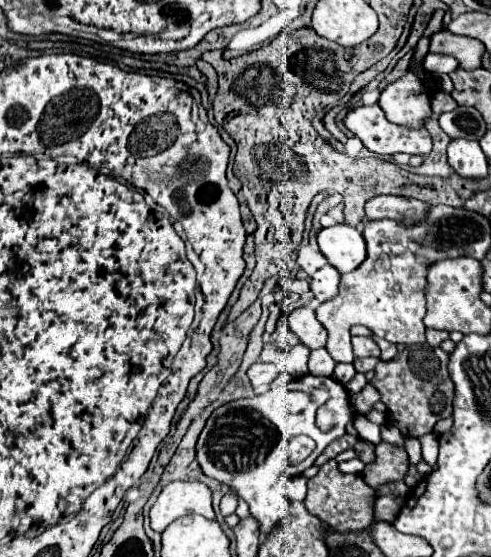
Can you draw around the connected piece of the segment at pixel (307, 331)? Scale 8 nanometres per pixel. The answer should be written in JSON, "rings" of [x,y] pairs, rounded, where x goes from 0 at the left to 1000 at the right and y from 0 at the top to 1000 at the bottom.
{"rings":[[[607,551],[587,566],[591,594],[607,601],[607,609],[631,627],[648,627],[664,619],[664,587],[644,573],[644,558],[627,551]]]}

